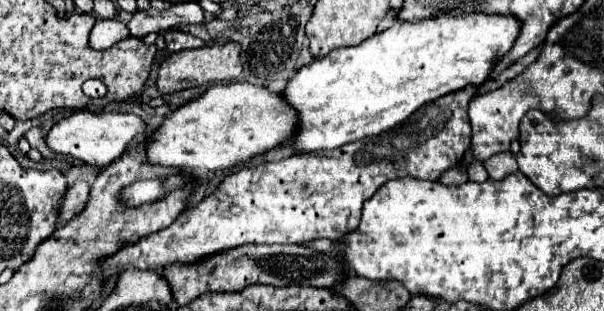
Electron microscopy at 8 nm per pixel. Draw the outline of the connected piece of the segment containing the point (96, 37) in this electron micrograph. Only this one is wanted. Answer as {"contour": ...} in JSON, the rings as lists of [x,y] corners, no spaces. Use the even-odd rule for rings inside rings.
{"contour":[[[97,19],[95,29],[91,31],[89,43],[93,49],[107,49],[115,41],[121,41],[129,37],[129,29],[121,21],[109,21],[109,19]]]}

